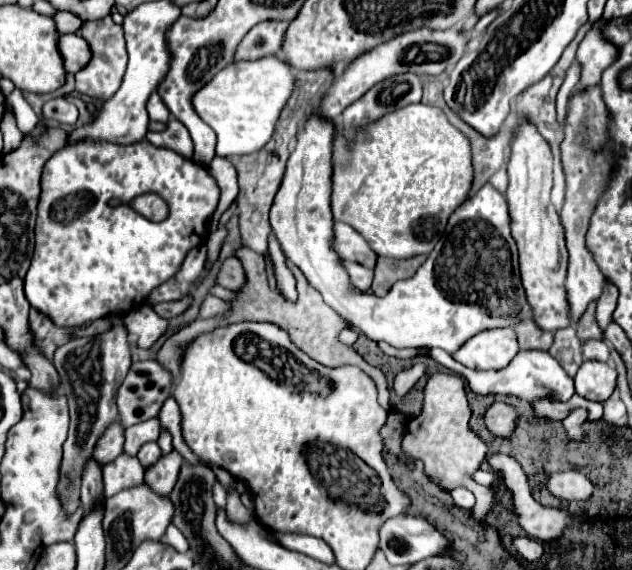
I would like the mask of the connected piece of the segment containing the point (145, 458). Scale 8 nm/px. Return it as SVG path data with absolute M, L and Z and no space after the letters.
M145 444L141 450L139 450L139 462L141 462L141 466L147 470L147 468L151 468L159 458L161 458L161 450L159 450L159 446L157 444Z

